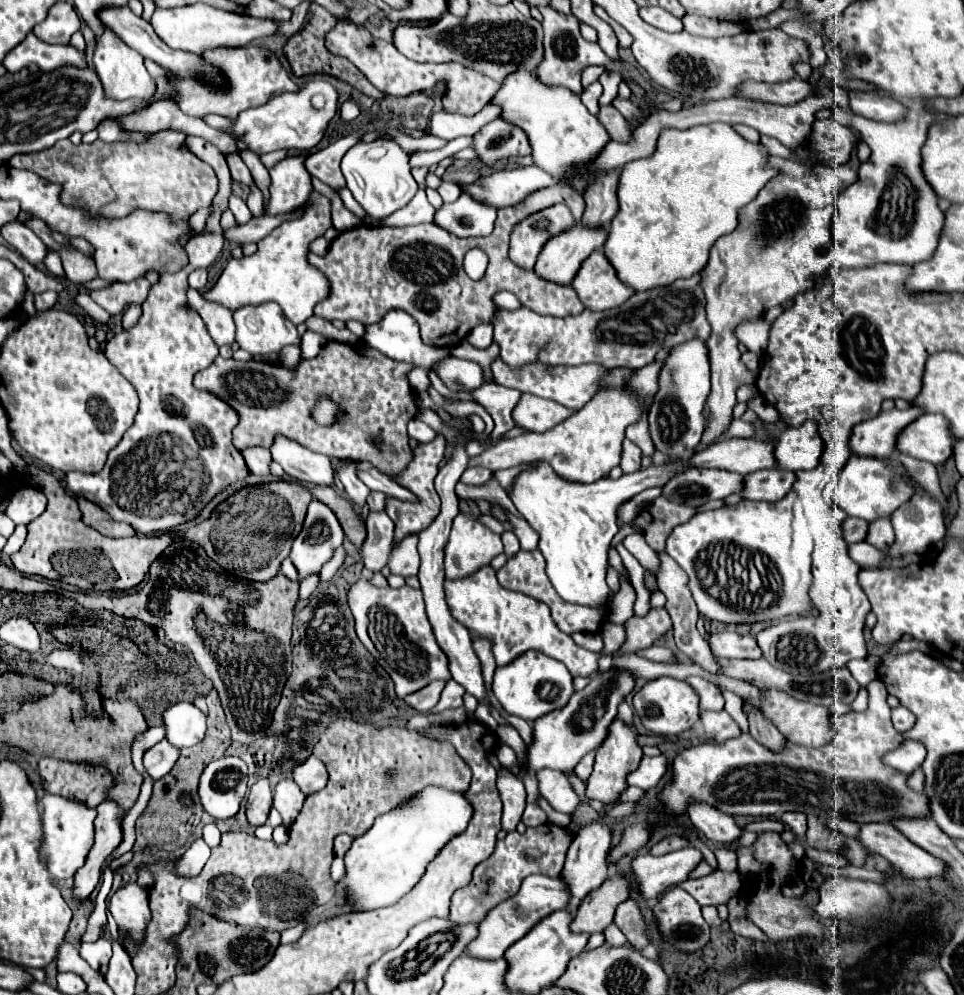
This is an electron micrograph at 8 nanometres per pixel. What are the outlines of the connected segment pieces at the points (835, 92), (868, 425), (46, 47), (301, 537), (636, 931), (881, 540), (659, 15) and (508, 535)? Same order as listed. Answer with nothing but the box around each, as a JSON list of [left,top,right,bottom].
[[830,83,849,109],[850,406,922,458],[2,32,86,72],[290,500,344,580],[614,900,650,950],[866,518,894,548],[640,6,682,32],[500,530,520,558]]

